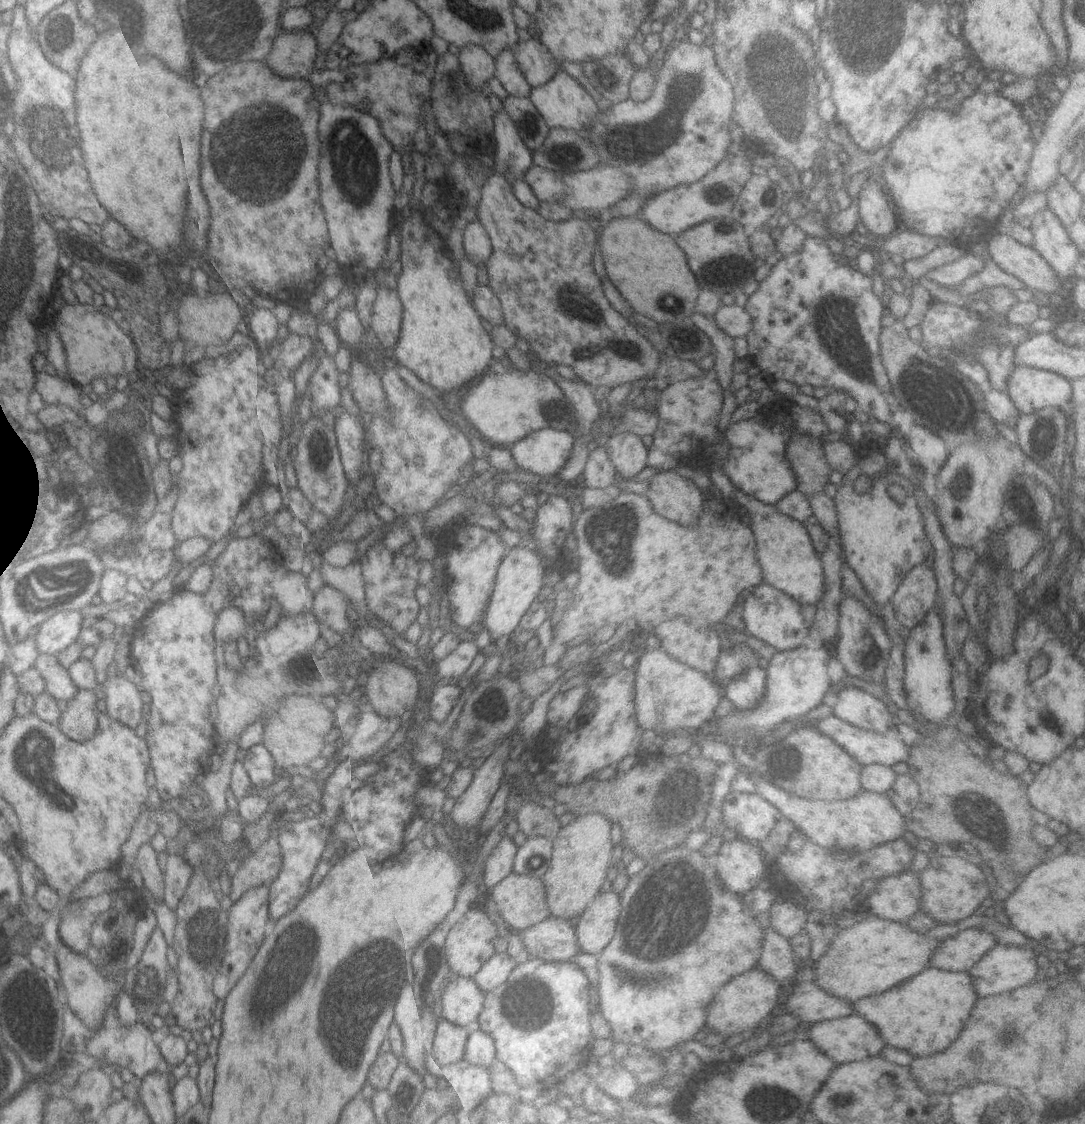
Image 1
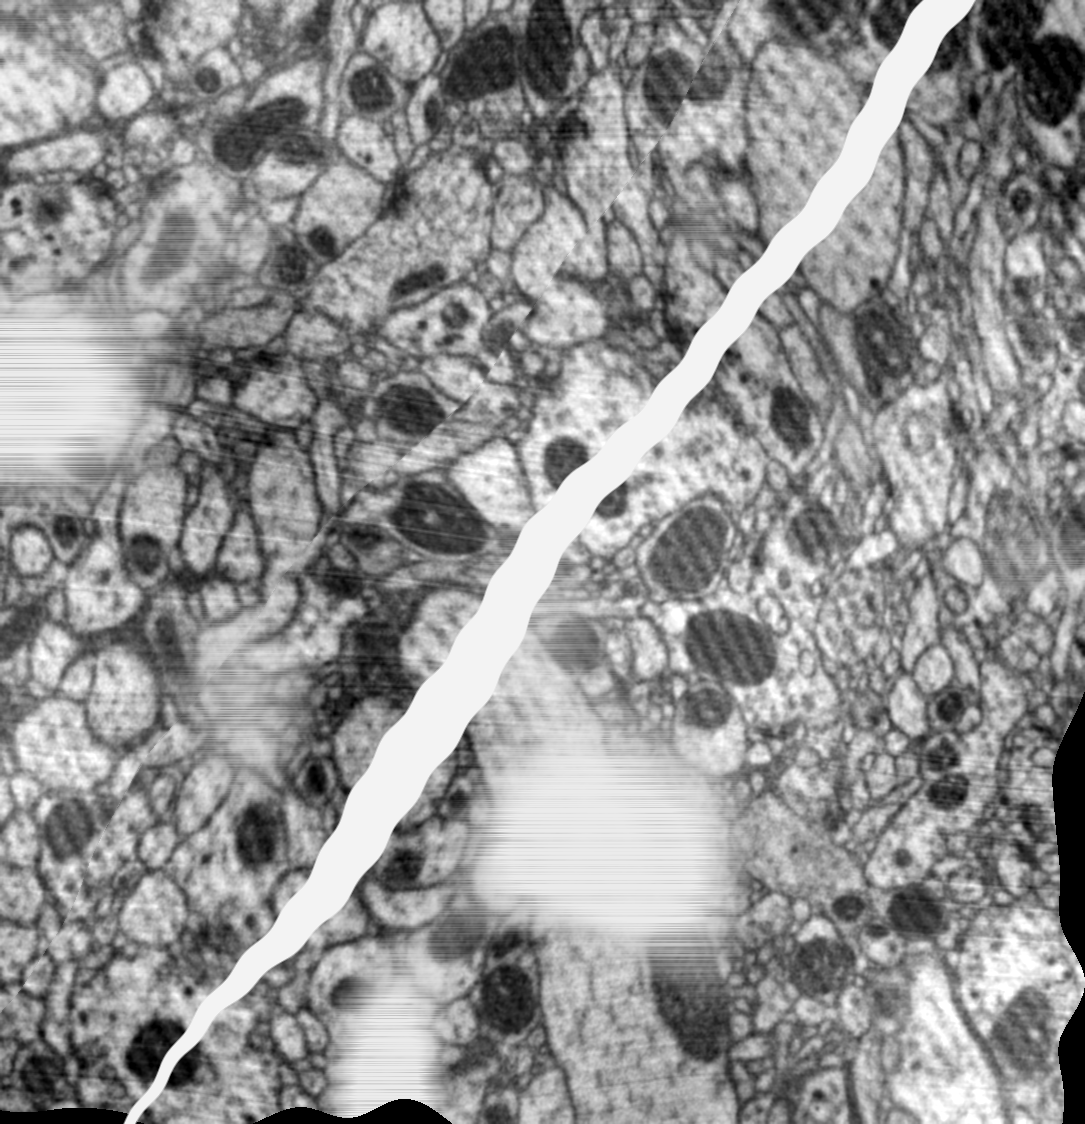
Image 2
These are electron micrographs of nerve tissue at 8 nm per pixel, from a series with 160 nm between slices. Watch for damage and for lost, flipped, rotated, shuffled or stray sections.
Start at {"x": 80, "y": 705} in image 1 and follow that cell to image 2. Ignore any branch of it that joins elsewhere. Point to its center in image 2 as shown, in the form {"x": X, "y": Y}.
{"x": 881, "y": 779}

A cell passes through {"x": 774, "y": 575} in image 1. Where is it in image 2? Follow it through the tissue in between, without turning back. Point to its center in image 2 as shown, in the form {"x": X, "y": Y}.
{"x": 155, "y": 508}

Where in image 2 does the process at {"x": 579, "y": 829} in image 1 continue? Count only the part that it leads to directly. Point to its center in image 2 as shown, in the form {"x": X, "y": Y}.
{"x": 370, "y": 740}

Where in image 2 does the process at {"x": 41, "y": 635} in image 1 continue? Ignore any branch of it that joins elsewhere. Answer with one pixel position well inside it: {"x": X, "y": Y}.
{"x": 933, "y": 671}

